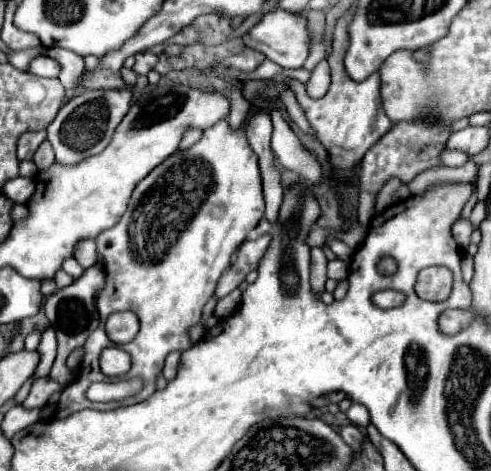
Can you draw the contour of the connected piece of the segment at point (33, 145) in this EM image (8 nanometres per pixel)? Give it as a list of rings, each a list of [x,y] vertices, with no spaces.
[[[26,131],[18,137],[18,157],[32,159],[38,145],[46,139],[46,131]]]

